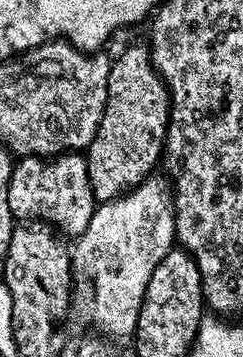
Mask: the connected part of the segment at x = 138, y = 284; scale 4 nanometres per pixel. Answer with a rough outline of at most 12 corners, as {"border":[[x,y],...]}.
{"border":[[165,177],[95,205],[72,246],[97,333],[133,339],[176,246]]}

